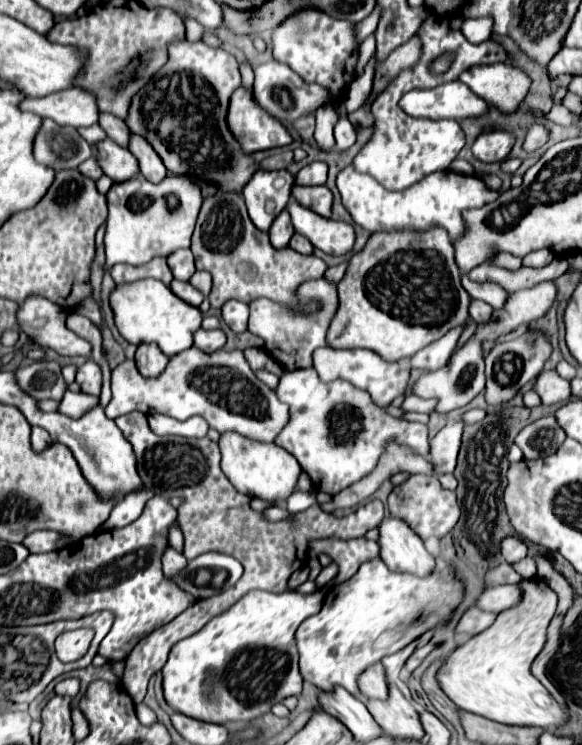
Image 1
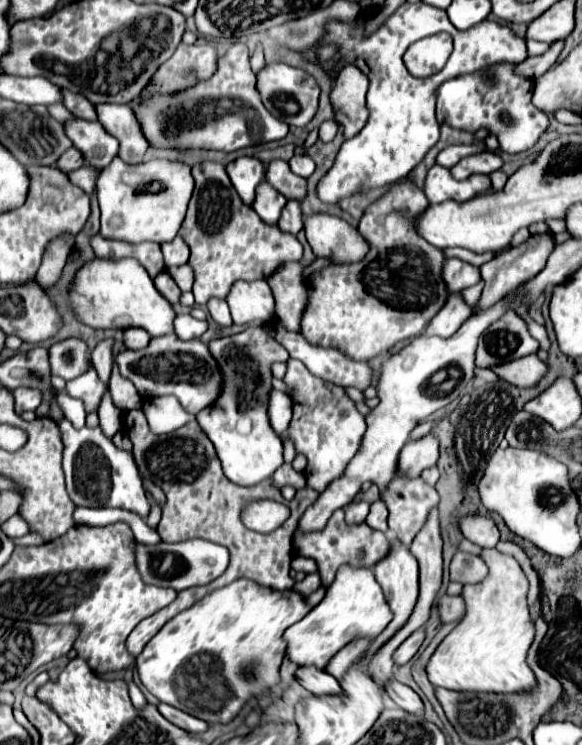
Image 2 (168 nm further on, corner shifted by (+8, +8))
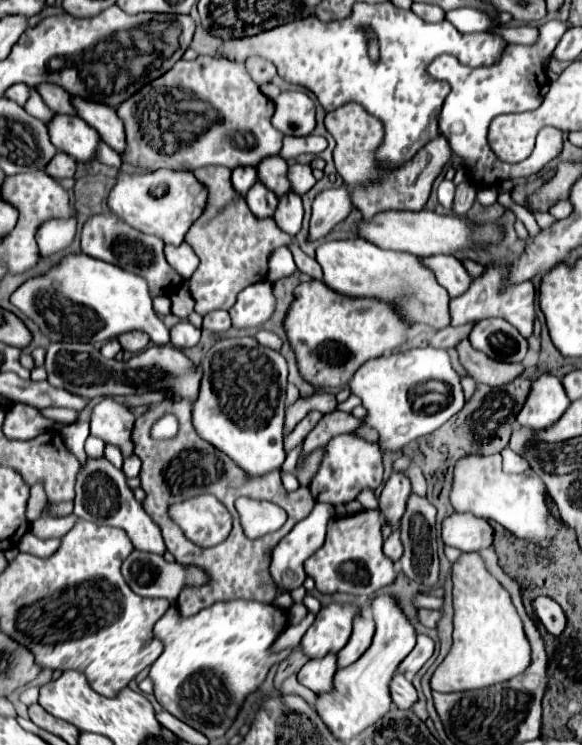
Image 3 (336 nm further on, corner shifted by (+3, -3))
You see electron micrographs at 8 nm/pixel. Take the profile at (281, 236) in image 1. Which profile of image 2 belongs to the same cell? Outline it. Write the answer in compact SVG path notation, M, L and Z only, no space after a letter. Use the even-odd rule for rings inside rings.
M266 182L266 184L258 186L258 196L256 196L252 208L256 210L256 214L266 224L276 224L278 218L280 218L282 208L284 208L284 204L286 204L286 198Z

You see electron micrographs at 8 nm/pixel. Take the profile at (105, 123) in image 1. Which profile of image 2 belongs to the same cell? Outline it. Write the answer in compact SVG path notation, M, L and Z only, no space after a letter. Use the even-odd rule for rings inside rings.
M62 92L62 102L64 102L64 106L66 106L76 118L96 120L94 104L90 104L84 96L78 96L78 94L72 94L72 92Z

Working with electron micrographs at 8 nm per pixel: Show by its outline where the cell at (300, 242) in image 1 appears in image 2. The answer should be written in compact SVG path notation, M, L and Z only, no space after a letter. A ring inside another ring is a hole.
M288 200L286 208L282 208L282 216L278 220L278 228L282 232L290 232L290 234L298 234L302 230L304 222L302 222L302 210L300 210L300 202L298 200Z

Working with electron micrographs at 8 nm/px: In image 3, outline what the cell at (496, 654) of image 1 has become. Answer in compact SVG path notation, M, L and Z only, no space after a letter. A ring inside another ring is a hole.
M463 553L459 561L453 565L453 607L455 607L453 647L431 677L433 691L453 693L483 689L525 673L525 669L531 665L531 645L523 631L523 621L511 601L509 591L489 573L483 557L477 553Z

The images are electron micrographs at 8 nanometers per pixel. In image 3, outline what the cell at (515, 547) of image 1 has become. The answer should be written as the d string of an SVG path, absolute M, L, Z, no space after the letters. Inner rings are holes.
M455 513L443 521L445 545L461 551L481 551L493 545L493 529L485 519L471 513Z

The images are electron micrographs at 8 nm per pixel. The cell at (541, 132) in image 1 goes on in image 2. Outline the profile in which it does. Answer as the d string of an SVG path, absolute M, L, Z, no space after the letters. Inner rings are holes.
M496 64L496 66L486 66L486 68L472 72L472 74L462 74L458 78L446 80L436 94L436 116L438 116L438 120L440 122L452 120L454 126L456 124L468 124L464 128L456 128L456 130L464 130L464 132L476 132L480 128L486 128L488 134L494 134L498 138L500 150L508 152L508 154L518 154L518 152L530 150L538 142L538 138L546 132L548 116L530 102L532 94L534 94L534 80L530 80L526 76L518 76L514 72L514 68L516 68L514 64ZM502 112L508 112L514 122L512 124L502 122L502 118L500 118Z

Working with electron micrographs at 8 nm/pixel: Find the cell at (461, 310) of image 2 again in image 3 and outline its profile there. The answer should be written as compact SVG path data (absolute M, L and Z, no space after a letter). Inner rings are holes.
M487 267L485 275L475 279L475 283L471 283L471 287L463 293L463 297L451 299L449 301L449 315L451 315L451 325L463 325L469 321L477 321L477 319L487 319L487 317L501 317L505 321L509 321L515 329L519 329L525 337L533 335L533 321L535 321L535 287L531 281L527 283L519 283L515 287L509 287L507 293L499 293L499 283L503 279L503 275L507 273L505 267Z

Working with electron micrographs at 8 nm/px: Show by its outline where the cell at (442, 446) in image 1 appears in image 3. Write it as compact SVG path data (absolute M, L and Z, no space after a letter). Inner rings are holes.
M391 473L389 481L385 483L381 497L379 497L379 509L387 523L395 525L403 517L409 495L411 495L409 477L405 473Z

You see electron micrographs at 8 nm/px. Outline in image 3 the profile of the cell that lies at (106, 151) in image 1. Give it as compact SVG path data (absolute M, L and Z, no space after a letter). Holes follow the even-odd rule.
M57 115L49 123L51 141L59 151L71 155L79 163L89 163L97 159L97 149L103 143L99 133L89 127L81 117L71 119L71 115Z

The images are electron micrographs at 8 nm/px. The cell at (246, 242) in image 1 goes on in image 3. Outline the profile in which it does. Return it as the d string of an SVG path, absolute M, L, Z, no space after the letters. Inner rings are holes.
M201 167L201 169L195 169L193 175L209 191L203 215L191 225L189 233L185 235L185 241L201 259L199 267L189 279L189 289L195 299L195 311L199 315L205 317L209 311L215 311L215 309L231 309L239 291L267 277L267 271L269 271L267 261L271 253L283 245L291 249L299 271L307 273L313 279L323 277L319 263L313 257L305 255L291 235L279 231L273 219L255 219L245 199L239 193L235 193L235 189L231 187L231 169Z

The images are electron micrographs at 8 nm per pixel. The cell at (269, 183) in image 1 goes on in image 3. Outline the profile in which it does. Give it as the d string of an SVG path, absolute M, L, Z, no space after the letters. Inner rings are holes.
M237 167L233 169L233 189L239 195L247 195L247 191L257 183L257 169L255 167Z

